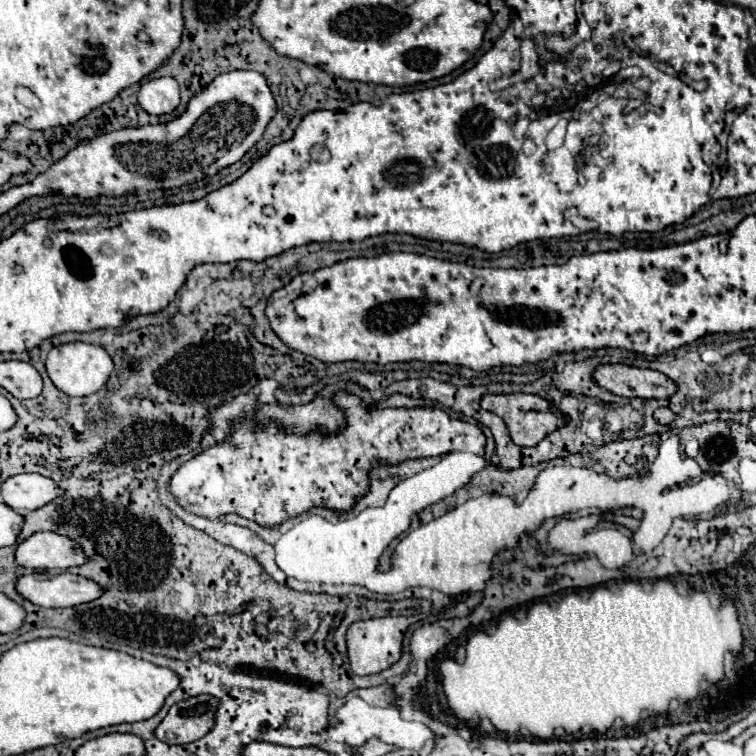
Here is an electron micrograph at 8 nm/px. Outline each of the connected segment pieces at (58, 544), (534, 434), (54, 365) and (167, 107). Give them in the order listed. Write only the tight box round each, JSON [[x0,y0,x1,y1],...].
[[16,531,86,569],[482,393,566,447],[46,343,112,397],[138,77,180,115]]

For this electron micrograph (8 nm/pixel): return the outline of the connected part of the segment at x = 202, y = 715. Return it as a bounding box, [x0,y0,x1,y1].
[154,695,218,745]

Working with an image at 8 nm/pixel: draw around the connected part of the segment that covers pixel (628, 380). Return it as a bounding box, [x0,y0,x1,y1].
[592,363,676,399]

